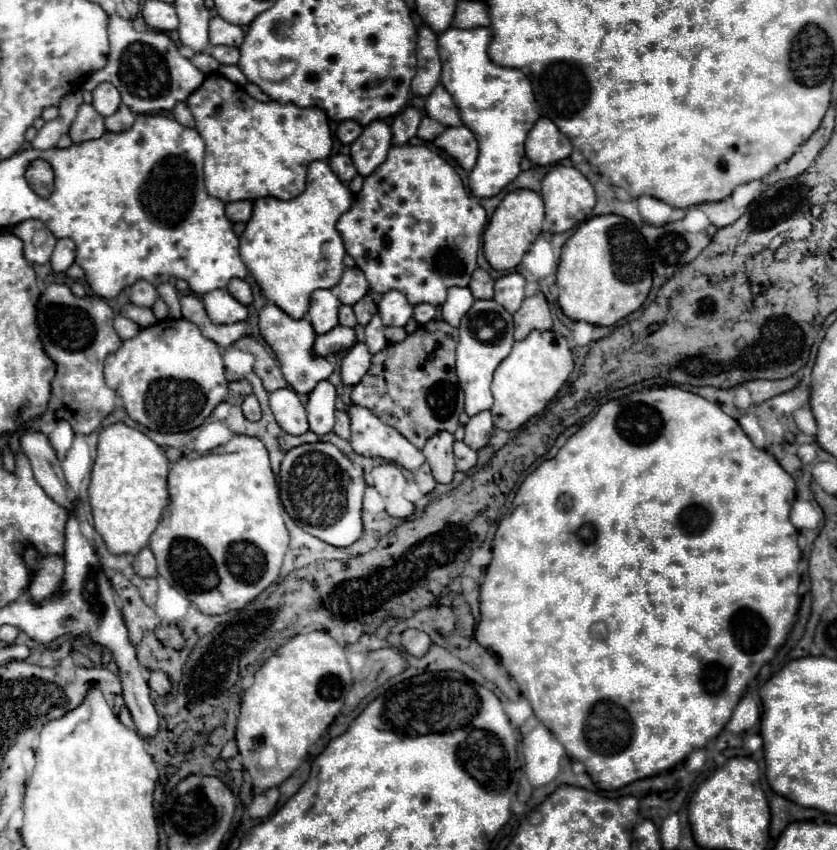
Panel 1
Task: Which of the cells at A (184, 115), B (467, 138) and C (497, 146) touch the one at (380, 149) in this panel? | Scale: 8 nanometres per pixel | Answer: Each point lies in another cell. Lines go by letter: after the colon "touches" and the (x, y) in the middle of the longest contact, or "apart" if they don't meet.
A: apart
B: apart
C: apart

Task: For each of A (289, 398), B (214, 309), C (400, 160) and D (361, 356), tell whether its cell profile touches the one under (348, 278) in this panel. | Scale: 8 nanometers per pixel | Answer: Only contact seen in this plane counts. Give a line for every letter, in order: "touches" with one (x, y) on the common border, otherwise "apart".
A: apart
B: apart
C: touches (364, 276)
D: apart

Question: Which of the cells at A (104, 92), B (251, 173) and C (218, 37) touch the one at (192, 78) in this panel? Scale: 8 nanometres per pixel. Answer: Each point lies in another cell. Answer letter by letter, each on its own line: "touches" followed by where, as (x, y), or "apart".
A: touches (114, 86)
B: touches (196, 89)
C: apart

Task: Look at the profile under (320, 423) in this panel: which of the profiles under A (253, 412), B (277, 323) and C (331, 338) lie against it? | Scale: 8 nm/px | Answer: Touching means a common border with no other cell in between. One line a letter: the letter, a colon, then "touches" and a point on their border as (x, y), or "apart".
A: apart
B: touches (316, 385)
C: apart

